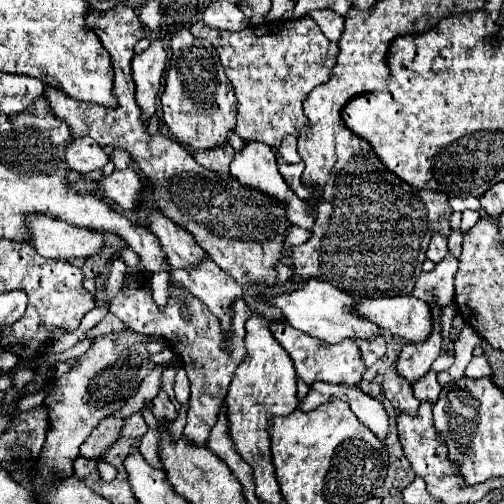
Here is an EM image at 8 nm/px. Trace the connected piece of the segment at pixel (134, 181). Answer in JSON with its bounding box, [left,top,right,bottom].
[99,168,141,210]

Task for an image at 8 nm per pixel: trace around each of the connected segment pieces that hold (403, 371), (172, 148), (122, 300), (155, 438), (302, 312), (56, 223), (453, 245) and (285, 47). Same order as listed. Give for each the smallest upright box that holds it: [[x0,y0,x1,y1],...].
[[397,302,443,382],[45,4,291,286],[109,276,253,444],[139,430,159,468],[267,278,381,344],[25,214,103,260],[449,228,463,258],[191,16,339,148]]

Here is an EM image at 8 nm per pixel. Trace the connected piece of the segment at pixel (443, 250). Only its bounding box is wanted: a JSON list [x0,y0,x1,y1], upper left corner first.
[427,232,447,262]

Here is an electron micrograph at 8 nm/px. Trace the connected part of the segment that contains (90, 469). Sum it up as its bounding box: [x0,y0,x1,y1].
[73,456,99,482]

